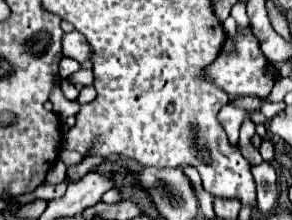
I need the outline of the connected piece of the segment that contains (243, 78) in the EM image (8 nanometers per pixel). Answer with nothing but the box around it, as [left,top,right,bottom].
[204,28,274,98]

